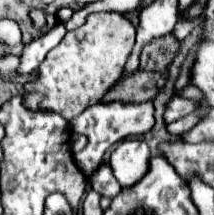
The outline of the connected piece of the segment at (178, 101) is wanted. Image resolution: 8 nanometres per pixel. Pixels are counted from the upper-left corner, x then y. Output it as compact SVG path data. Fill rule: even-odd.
M171 98L165 106L165 122L173 122L179 120L183 116L187 116L189 112L193 112L197 108L195 100L187 100L187 98Z

